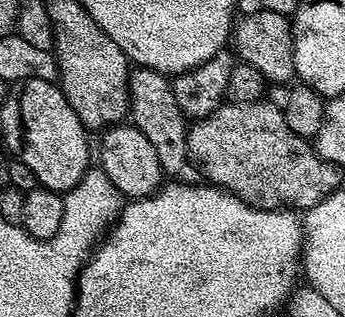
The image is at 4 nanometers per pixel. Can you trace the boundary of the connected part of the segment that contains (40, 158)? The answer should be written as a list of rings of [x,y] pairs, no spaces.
[[[31,78],[21,90],[18,114],[22,117],[22,147],[18,154],[27,166],[25,169],[36,176],[39,187],[59,192],[71,190],[92,166],[88,159],[78,158],[88,131],[62,95],[61,85]]]

